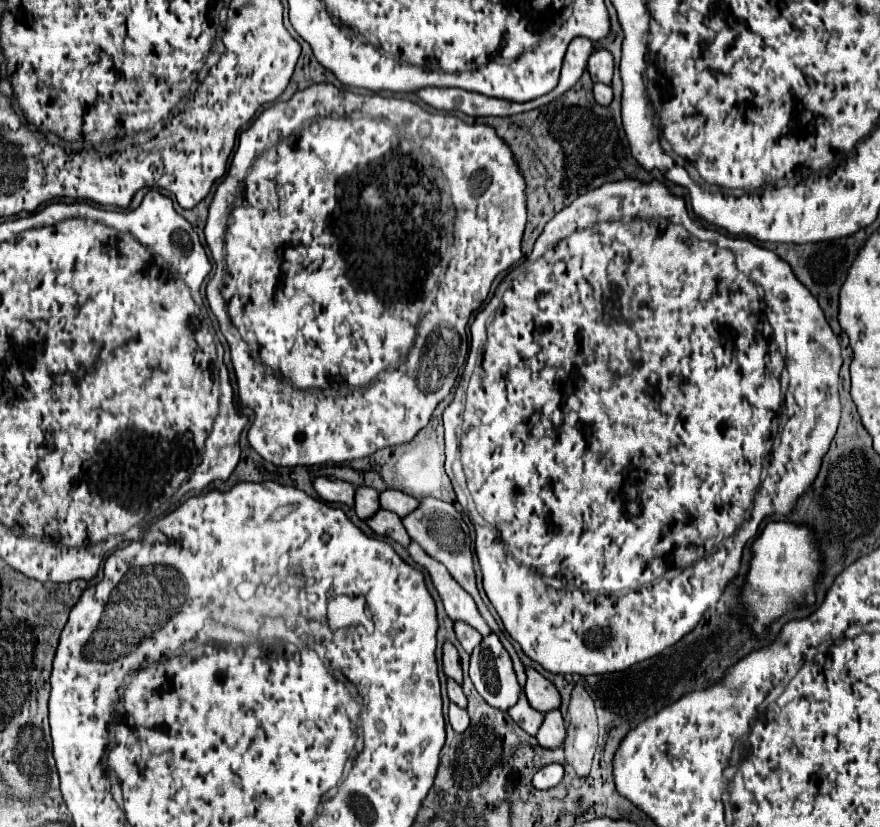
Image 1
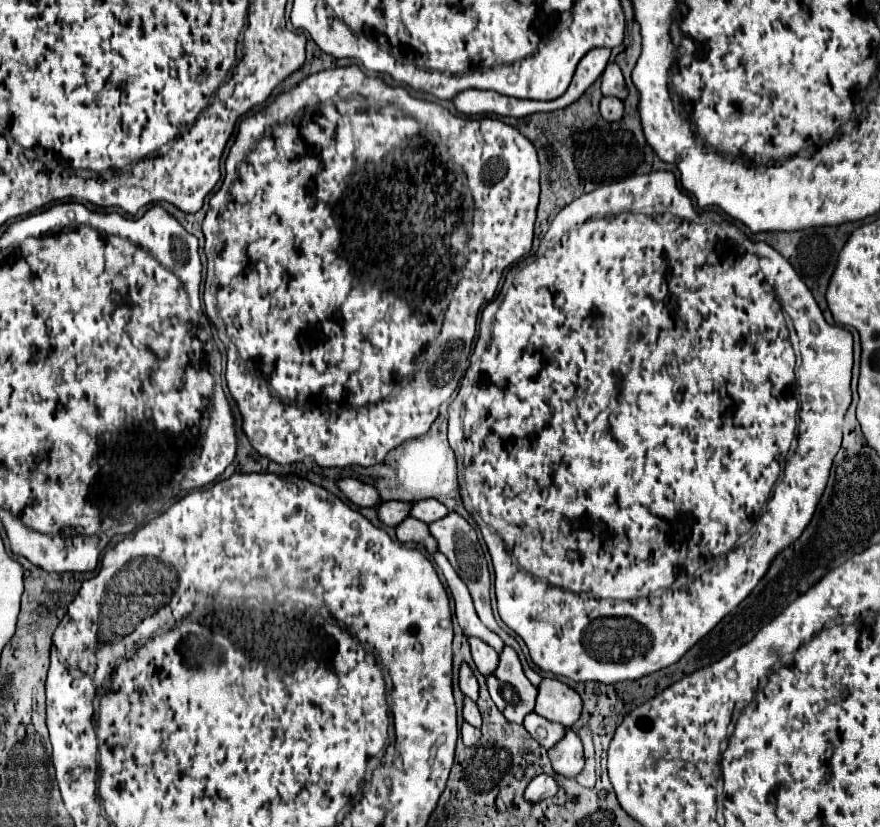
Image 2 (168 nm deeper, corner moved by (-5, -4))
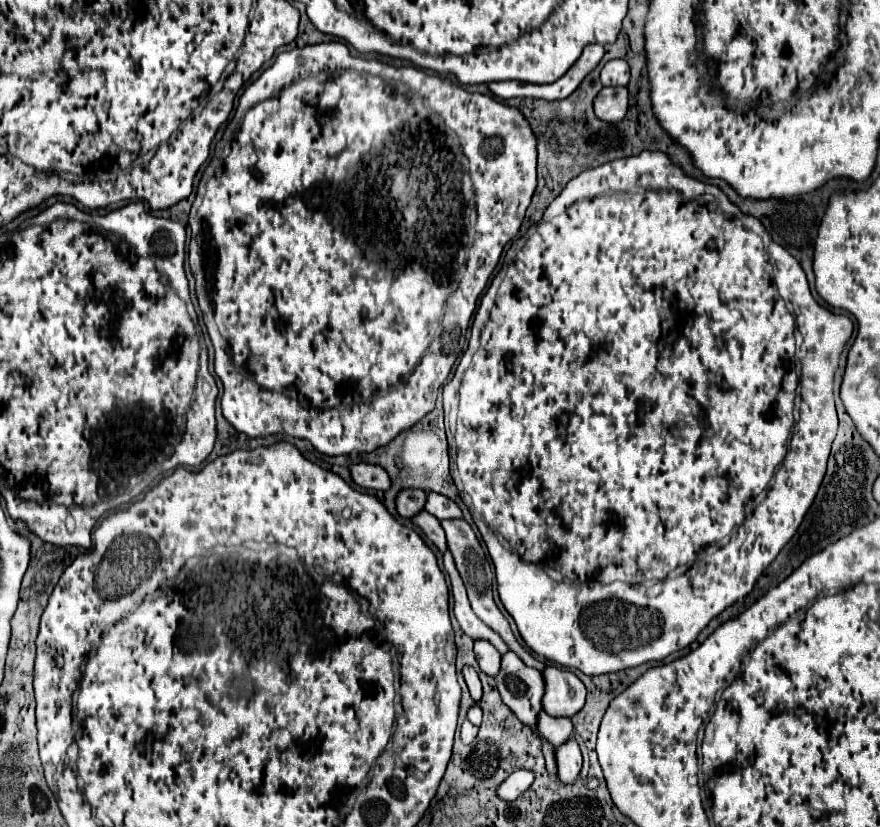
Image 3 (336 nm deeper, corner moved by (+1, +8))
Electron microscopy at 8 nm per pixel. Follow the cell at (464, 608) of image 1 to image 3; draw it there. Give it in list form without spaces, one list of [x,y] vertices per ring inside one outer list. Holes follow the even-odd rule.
[[[445,552],[443,554],[443,564],[445,564],[445,570],[449,572],[449,580],[451,580],[451,592],[453,592],[453,598],[455,598],[455,618],[459,620],[461,624],[461,630],[473,638],[473,640],[489,640],[501,654],[505,654],[509,648],[507,644],[499,638],[497,632],[493,632],[491,628],[487,628],[471,610],[469,606],[469,600],[467,600],[467,592],[465,592],[465,584],[453,564],[453,556],[451,552]]]

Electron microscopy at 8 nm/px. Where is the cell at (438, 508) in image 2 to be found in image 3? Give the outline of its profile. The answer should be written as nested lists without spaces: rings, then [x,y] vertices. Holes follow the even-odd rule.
[[[429,492],[429,498],[427,498],[427,504],[425,504],[425,510],[433,516],[437,516],[439,520],[453,520],[453,518],[463,518],[463,512],[461,508],[449,500],[447,496],[443,494],[437,494],[437,492]]]

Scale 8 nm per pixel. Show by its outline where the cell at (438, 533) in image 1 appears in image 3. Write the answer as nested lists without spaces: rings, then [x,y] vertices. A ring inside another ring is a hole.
[[[443,520],[441,526],[443,526],[445,534],[447,534],[449,550],[451,550],[453,558],[455,558],[457,570],[459,570],[459,574],[461,574],[465,586],[467,586],[469,602],[471,602],[471,608],[473,608],[473,612],[477,614],[477,618],[479,618],[481,622],[485,622],[491,630],[495,630],[495,632],[503,638],[503,642],[509,646],[509,650],[513,650],[513,652],[515,652],[527,666],[537,668],[537,670],[543,670],[545,664],[543,664],[541,660],[533,658],[533,656],[531,656],[531,654],[529,654],[529,652],[515,640],[515,636],[513,636],[513,632],[511,632],[511,628],[509,628],[507,618],[505,618],[505,616],[501,614],[501,610],[497,608],[497,604],[495,604],[495,600],[493,600],[493,590],[491,590],[491,586],[493,586],[493,570],[491,570],[491,562],[487,560],[487,556],[485,556],[481,544],[479,544],[475,532],[471,530],[471,526],[469,526],[465,520]]]

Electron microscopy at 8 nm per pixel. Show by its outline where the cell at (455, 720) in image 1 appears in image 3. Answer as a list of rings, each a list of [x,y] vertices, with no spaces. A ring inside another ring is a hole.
[[[465,720],[463,726],[461,726],[461,740],[463,740],[463,744],[471,744],[475,740],[477,732],[479,732],[479,728],[473,726],[469,720]]]

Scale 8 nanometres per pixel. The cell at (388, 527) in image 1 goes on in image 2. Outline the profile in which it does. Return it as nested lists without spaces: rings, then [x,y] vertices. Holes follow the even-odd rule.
[[[405,518],[401,524],[395,526],[395,536],[399,542],[405,544],[419,544],[423,546],[429,554],[437,552],[437,542],[433,540],[433,536],[429,534],[427,526],[421,520],[415,518]]]

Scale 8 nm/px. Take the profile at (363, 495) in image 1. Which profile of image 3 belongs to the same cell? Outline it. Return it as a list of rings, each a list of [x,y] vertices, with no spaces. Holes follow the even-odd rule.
[[[403,490],[397,496],[397,512],[403,518],[413,518],[425,508],[427,502],[427,492],[423,490]]]

